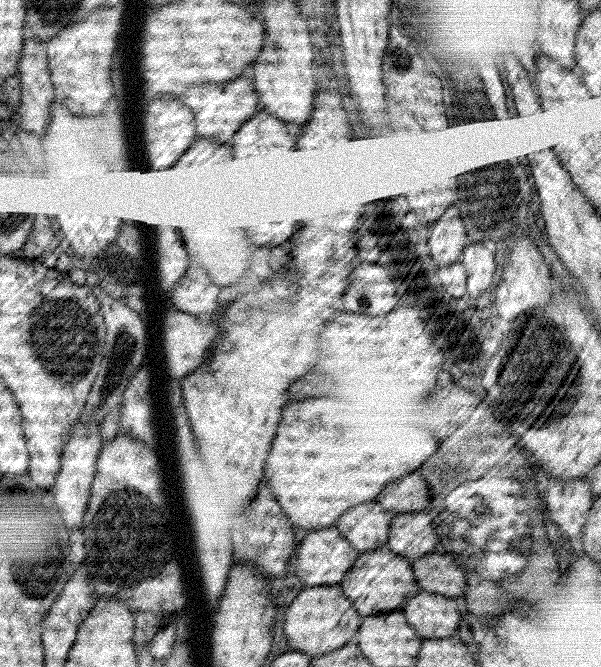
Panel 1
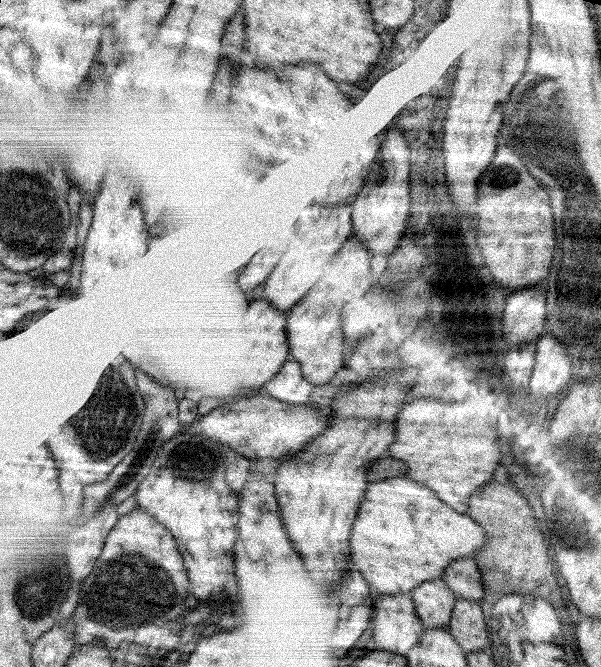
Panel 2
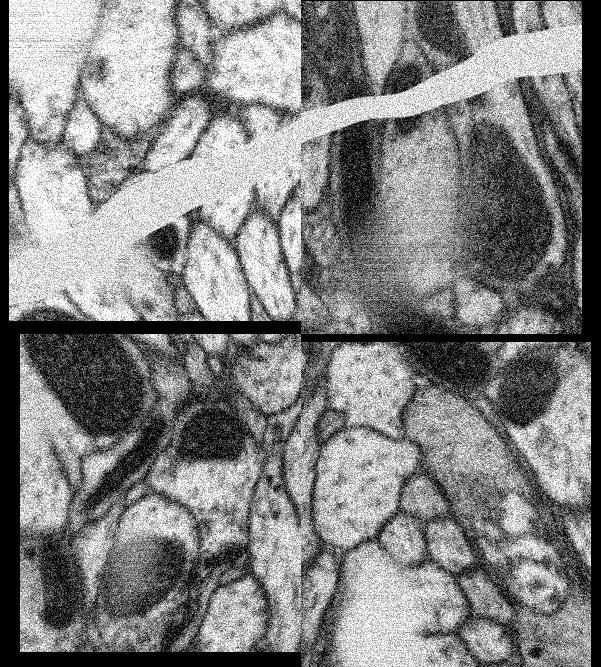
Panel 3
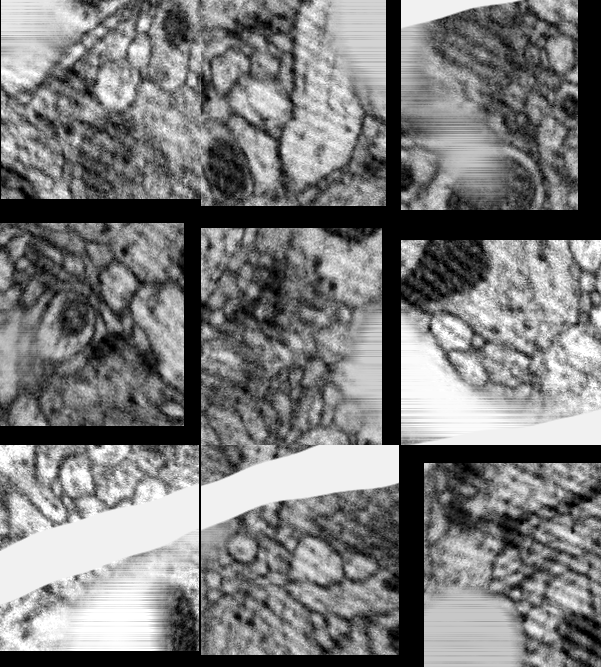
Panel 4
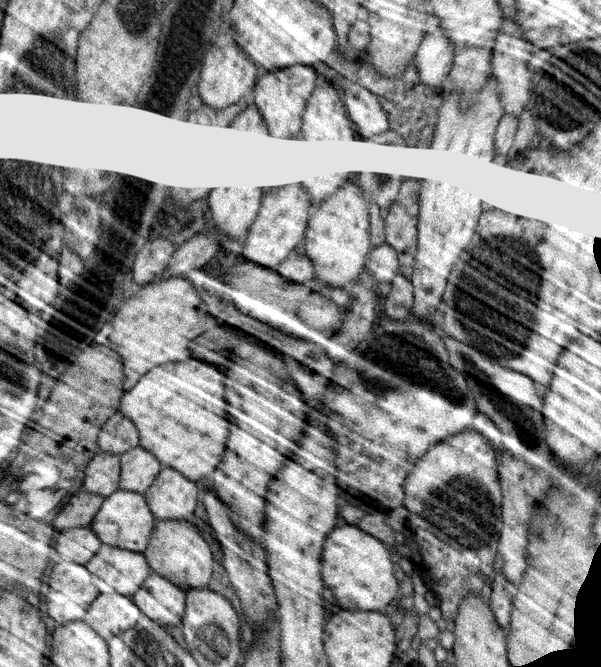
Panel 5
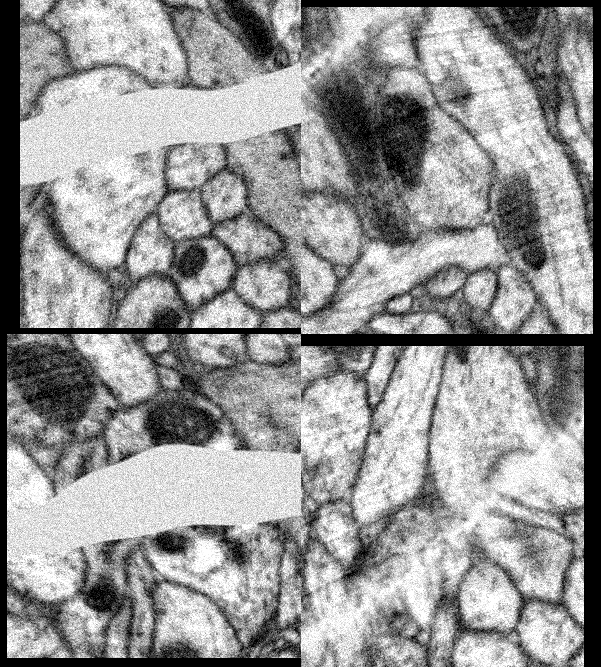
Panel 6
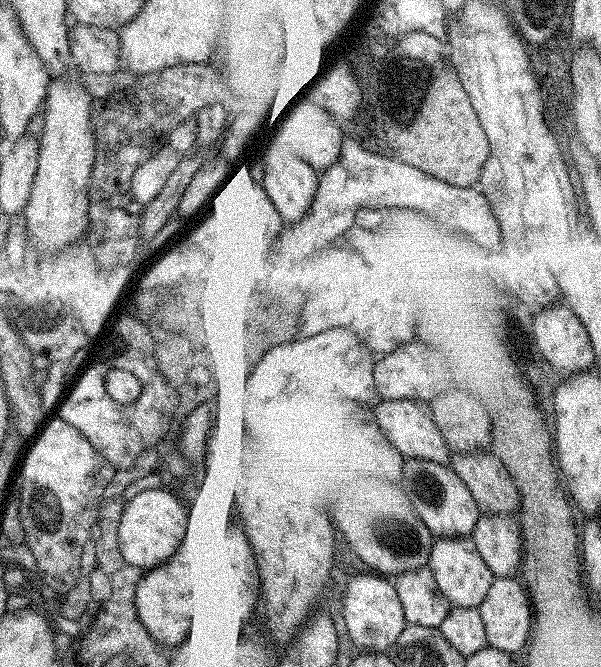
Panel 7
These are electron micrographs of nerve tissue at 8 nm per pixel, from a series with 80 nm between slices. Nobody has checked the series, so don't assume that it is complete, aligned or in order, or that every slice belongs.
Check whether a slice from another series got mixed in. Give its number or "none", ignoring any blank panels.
4

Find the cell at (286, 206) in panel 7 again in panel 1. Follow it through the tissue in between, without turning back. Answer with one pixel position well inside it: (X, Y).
(262, 149)

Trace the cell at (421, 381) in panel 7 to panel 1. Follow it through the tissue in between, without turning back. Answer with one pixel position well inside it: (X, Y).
(406, 494)

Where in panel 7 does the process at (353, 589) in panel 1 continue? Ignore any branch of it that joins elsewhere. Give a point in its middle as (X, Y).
(441, 500)

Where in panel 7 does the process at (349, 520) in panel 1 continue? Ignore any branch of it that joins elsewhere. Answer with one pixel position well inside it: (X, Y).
(406, 425)

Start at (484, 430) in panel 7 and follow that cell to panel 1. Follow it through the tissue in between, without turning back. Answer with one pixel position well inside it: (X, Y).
(412, 537)

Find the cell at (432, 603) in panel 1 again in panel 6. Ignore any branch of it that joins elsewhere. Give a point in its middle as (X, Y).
(262, 283)

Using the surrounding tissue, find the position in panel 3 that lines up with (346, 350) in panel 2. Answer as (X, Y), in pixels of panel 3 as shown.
(290, 271)

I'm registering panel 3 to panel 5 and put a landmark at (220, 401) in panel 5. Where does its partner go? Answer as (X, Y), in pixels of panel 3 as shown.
(316, 483)

